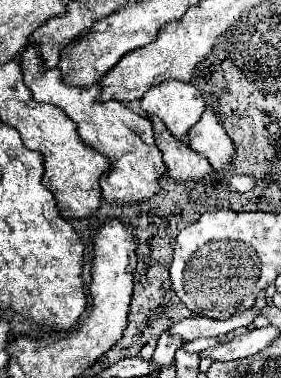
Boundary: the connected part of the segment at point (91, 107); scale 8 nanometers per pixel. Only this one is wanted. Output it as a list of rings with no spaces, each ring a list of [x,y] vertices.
[[[31,44],[21,52],[21,66],[23,66],[23,80],[25,86],[31,90],[35,102],[47,102],[53,106],[59,106],[75,124],[79,130],[81,140],[85,140],[87,146],[95,148],[103,156],[109,158],[109,168],[105,176],[99,178],[103,198],[107,202],[141,202],[149,200],[157,190],[157,178],[165,172],[165,164],[161,160],[161,152],[155,146],[151,120],[135,114],[129,110],[123,102],[99,102],[101,86],[89,86],[89,88],[77,88],[67,86],[61,78],[59,68],[45,68],[45,62],[37,50],[37,44]]]

